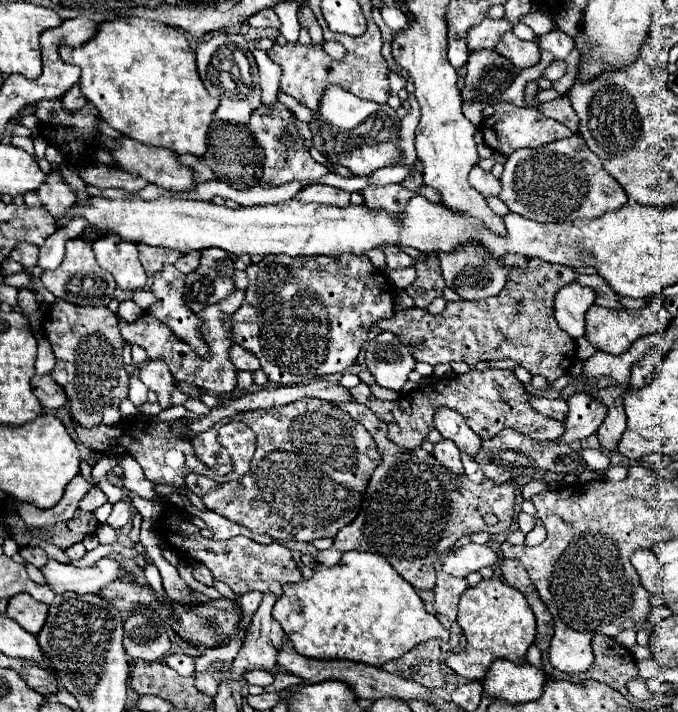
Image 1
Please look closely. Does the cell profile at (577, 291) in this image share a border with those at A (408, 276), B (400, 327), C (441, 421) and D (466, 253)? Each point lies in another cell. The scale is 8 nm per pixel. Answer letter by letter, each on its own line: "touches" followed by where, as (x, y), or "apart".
A: apart
B: touches (554, 314)
C: apart
D: apart

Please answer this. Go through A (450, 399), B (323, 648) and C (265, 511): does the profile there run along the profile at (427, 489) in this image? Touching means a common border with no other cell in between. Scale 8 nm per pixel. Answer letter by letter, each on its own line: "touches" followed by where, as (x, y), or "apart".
A: touches (386, 426)
B: touches (377, 554)
C: touches (372, 472)

